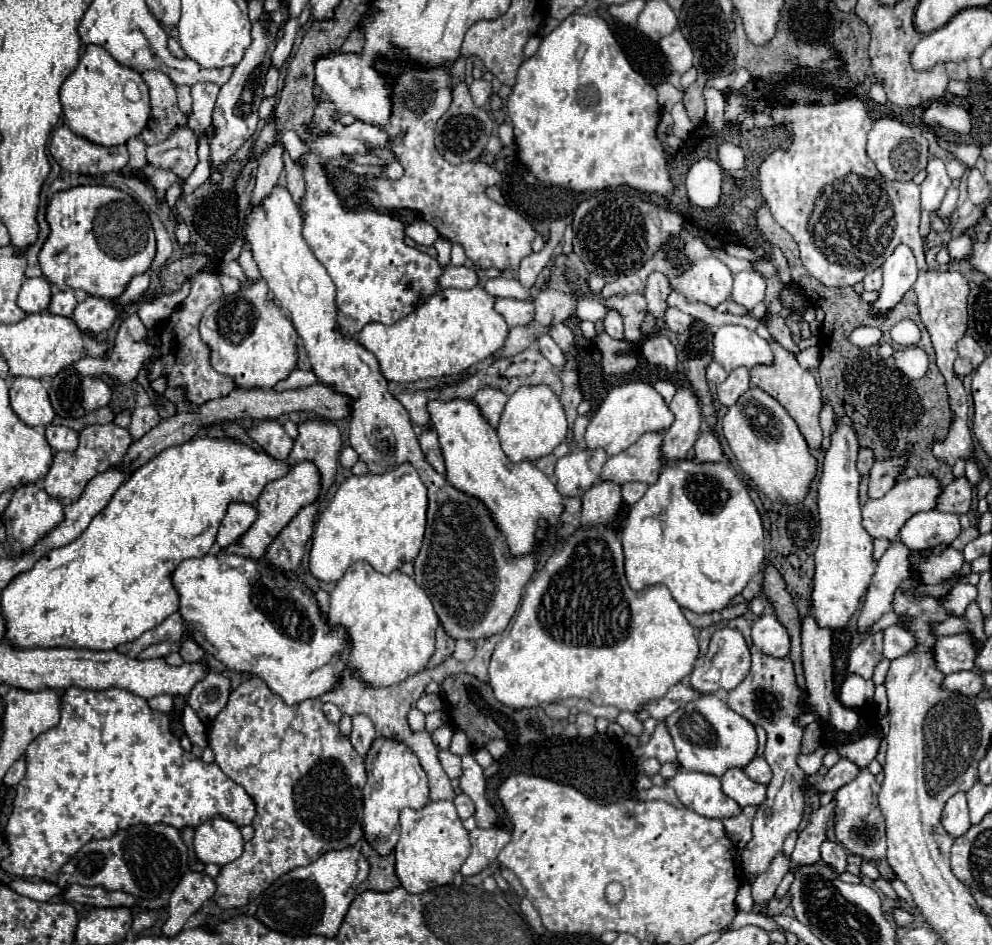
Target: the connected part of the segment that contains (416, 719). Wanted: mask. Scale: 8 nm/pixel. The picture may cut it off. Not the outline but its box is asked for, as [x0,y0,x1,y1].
[408,708,424,730]

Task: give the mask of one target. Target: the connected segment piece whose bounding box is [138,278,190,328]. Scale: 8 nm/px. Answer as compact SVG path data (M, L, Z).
M188 278L188 280L184 282L184 286L180 288L180 294L178 294L178 292L168 294L168 296L162 294L162 296L160 296L158 300L154 300L154 302L144 302L144 304L140 304L138 316L140 316L142 324L144 324L146 328L158 328L158 326L162 326L162 324L170 318L170 314L172 314L172 310L176 308L178 300L184 300L188 294L190 294L190 278Z

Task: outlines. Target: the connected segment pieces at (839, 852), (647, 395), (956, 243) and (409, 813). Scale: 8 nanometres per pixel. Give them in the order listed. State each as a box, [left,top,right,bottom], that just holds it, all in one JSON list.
[[820,840,846,872],[584,382,674,456],[948,234,972,260],[396,802,470,894]]

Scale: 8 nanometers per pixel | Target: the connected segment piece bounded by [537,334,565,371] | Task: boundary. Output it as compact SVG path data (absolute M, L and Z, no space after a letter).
M548 335L540 337L537 340L540 353L552 364L557 371L561 371L565 364L565 357L562 350Z

